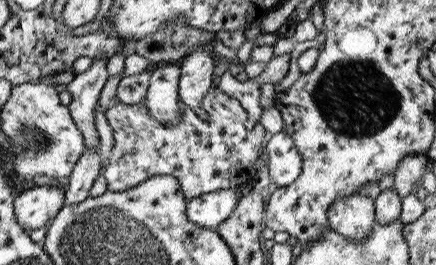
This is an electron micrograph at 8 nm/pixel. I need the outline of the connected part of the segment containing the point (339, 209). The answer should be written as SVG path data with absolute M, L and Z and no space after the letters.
M359 192L339 196L329 206L327 215L329 227L350 242L362 242L376 222L374 199Z

